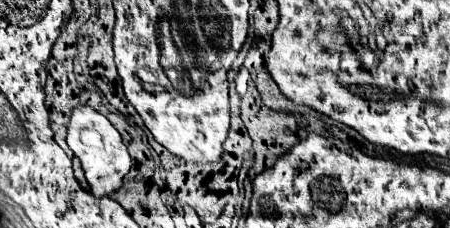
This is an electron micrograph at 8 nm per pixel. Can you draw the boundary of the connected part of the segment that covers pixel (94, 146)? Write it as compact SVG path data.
M75 106L67 126L67 144L81 160L93 196L97 198L109 196L111 192L117 192L123 186L123 178L131 170L133 160L127 152L127 146L121 140L121 134L113 128L113 124L103 114L99 114L91 106Z

